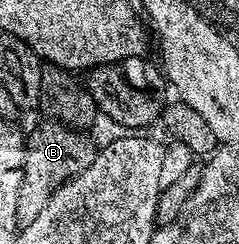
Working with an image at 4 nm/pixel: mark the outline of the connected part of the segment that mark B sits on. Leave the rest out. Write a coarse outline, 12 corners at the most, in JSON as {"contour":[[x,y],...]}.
{"contour":[[40,119],[26,137],[16,224],[98,152],[87,132]]}

